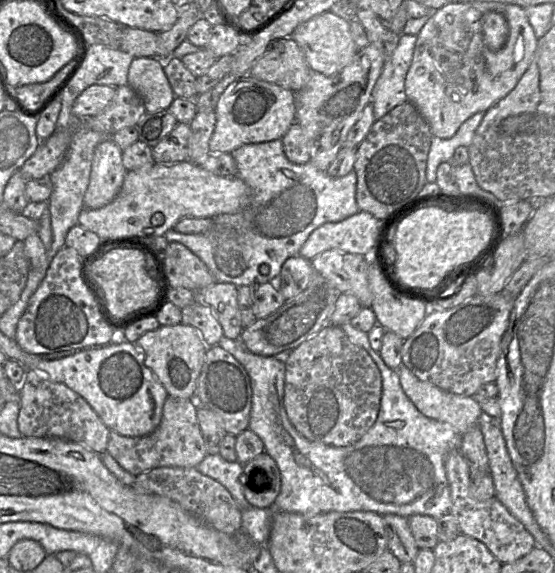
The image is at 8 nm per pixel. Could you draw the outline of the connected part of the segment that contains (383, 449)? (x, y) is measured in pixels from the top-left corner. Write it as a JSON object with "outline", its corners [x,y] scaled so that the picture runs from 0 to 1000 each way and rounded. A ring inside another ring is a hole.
{"outline":[[[625,562],[614,567],[613,571],[636,599],[650,604],[654,609],[658,609],[665,616],[665,620],[670,623],[670,627],[681,639],[686,651],[686,658],[688,658],[688,689],[686,689],[686,698],[685,698],[685,714],[683,714],[681,726],[676,738],[645,770],[641,770],[640,773],[632,777],[616,778],[616,780],[595,778],[595,777],[586,777],[580,773],[559,770],[551,766],[548,761],[544,761],[523,736],[517,726],[514,710],[512,710],[512,670],[514,670],[514,647],[515,647],[514,632],[517,630],[526,611],[514,611],[494,621],[470,621],[445,611],[436,600],[436,597],[432,595],[432,592],[420,593],[420,592],[413,592],[402,586],[393,597],[393,602],[396,606],[411,613],[414,618],[418,618],[440,639],[440,642],[443,644],[450,658],[452,677],[454,677],[454,707],[452,707],[447,749],[461,756],[470,764],[470,768],[476,773],[477,791],[486,794],[492,799],[492,803],[497,806],[505,822],[505,831],[506,831],[505,860],[499,866],[497,873],[494,874],[495,890],[515,892],[523,895],[539,895],[539,897],[546,897],[553,901],[566,901],[566,899],[589,895],[596,892],[607,892],[607,894],[667,892],[667,894],[681,895],[688,901],[695,897],[710,897],[710,899],[724,901],[730,904],[737,904],[744,899],[768,899],[768,901],[780,902],[782,906],[795,904],[796,901],[809,895],[813,880],[814,880],[811,848],[807,843],[804,820],[802,820],[802,805],[807,792],[814,785],[829,785],[831,771],[832,771],[832,757],[813,740],[804,738],[804,736],[793,736],[784,731],[773,729],[762,724],[750,712],[744,702],[730,688],[721,670],[717,647],[697,639],[692,628],[688,627],[685,616],[670,609],[665,592],[663,592],[663,583],[659,579],[640,572],[638,569],[632,567],[631,562]]]}

